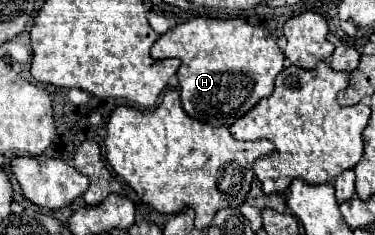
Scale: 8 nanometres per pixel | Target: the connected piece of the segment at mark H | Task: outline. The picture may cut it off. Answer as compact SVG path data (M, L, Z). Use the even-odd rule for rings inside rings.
M194 18L162 34L150 52L152 58L178 58L182 64L178 68L180 98L182 108L190 118L206 122L210 126L232 126L240 116L244 116L254 104L270 96L274 90L274 78L284 68L284 54L276 40L262 26L252 26L240 20L216 20L216 18Z

